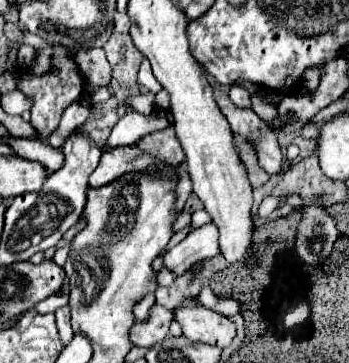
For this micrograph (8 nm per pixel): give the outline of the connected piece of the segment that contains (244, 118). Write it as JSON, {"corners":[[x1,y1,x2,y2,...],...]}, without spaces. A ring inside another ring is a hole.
{"corners":[[215,90,213,96,215,96,215,102,219,104,221,112,229,120,231,130,241,134,245,140,255,144,261,168,265,172,269,172,269,174,279,172,281,170,281,150,279,150,279,142,277,142,275,130,265,120,261,120,253,110,237,108,229,100,227,94]]}

